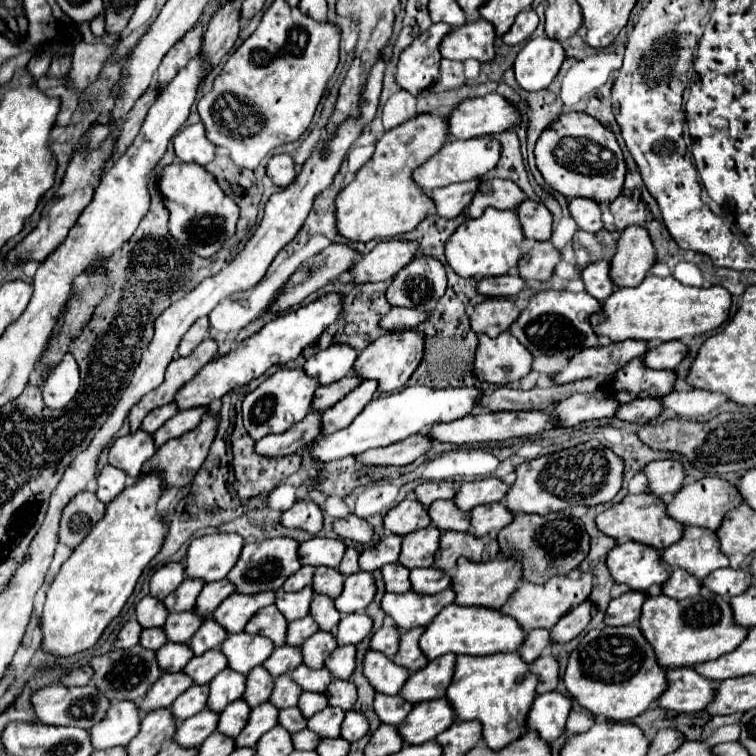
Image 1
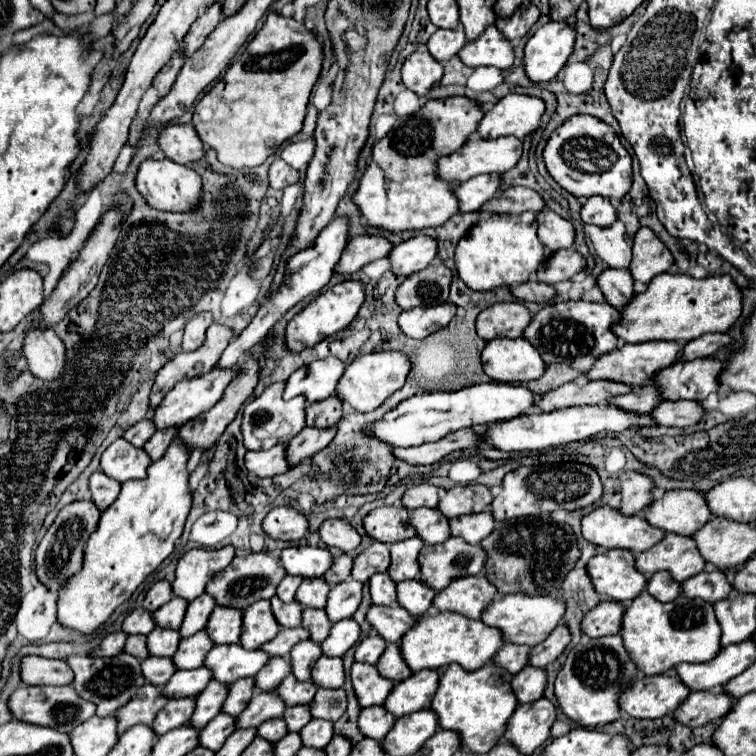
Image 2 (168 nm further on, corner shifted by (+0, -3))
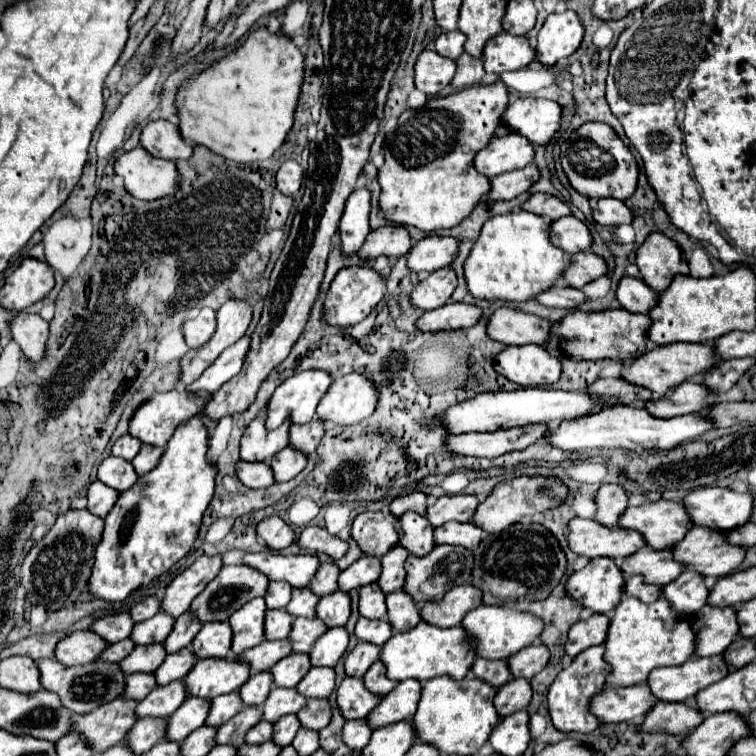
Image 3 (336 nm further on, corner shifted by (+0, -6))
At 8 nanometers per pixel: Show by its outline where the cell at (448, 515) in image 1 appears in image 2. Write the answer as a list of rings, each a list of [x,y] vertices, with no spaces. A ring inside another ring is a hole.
[[[432,508],[412,510],[410,524],[416,530],[416,536],[424,540],[424,544],[442,544],[446,538],[450,538],[448,518]]]

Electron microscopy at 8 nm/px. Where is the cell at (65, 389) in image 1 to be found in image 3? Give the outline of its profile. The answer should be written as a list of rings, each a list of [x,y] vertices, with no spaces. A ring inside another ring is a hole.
[[[18,313],[10,327],[12,327],[12,337],[20,345],[22,353],[32,363],[40,363],[40,359],[44,359],[46,355],[48,323],[40,315]]]

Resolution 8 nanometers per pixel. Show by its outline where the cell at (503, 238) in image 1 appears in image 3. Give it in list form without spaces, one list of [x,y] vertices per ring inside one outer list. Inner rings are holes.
[[[528,211],[488,219],[464,261],[470,293],[478,299],[526,301],[550,289],[566,269],[566,253],[548,241],[548,229],[550,223],[546,219]]]

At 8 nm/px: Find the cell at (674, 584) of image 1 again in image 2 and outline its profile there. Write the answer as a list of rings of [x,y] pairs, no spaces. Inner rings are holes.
[[[656,572],[646,582],[646,592],[660,602],[670,602],[680,594],[680,584],[674,582],[668,572]]]

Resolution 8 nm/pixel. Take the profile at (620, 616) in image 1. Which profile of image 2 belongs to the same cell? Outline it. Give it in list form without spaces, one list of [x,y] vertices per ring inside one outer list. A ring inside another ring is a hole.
[[[600,602],[596,608],[592,608],[584,620],[582,620],[582,634],[590,638],[600,636],[612,636],[620,632],[624,616],[624,606],[618,602]]]

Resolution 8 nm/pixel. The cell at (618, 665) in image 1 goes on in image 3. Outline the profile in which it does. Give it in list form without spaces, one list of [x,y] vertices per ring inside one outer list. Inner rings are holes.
[[[596,645],[596,647],[590,647],[590,649],[582,651],[580,655],[576,655],[572,659],[572,663],[556,675],[556,679],[548,691],[548,711],[550,711],[552,723],[556,729],[560,729],[564,733],[570,733],[570,731],[592,733],[602,725],[602,721],[590,713],[590,701],[594,695],[604,691],[606,677],[610,675],[610,671],[612,671],[612,667],[604,661],[604,645]]]

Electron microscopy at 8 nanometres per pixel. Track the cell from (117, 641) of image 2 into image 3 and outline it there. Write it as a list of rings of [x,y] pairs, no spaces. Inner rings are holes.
[[[74,631],[56,645],[56,659],[68,667],[78,667],[96,661],[110,643],[104,643],[100,635],[92,631]]]

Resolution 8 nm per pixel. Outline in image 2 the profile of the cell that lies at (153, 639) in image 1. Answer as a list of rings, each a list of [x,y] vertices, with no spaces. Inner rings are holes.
[[[128,636],[126,644],[124,644],[124,652],[128,652],[130,656],[136,656],[140,660],[148,658],[148,652],[146,652],[146,636]]]

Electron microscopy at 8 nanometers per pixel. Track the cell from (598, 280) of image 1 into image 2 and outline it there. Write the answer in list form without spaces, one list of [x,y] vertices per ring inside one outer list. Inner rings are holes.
[[[604,270],[598,276],[598,286],[606,296],[606,302],[618,310],[622,310],[634,292],[634,278],[628,270]]]

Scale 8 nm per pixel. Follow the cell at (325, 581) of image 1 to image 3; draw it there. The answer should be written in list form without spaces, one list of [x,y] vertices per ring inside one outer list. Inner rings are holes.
[[[302,587],[302,589],[294,589],[292,591],[292,599],[290,599],[286,609],[294,617],[314,619],[316,617],[316,603],[318,601],[320,601],[318,595],[314,595],[308,587]]]

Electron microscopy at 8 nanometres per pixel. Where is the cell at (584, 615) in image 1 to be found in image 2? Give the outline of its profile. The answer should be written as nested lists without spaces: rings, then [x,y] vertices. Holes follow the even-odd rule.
[[[558,624],[544,642],[540,642],[538,646],[530,650],[528,664],[538,666],[538,668],[548,666],[550,662],[554,662],[560,656],[560,652],[568,646],[568,642],[570,642],[570,632],[566,624]]]

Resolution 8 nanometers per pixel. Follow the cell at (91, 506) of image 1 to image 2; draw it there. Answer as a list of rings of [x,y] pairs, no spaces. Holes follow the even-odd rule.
[[[92,500],[70,502],[58,512],[54,524],[48,528],[48,532],[44,534],[44,538],[36,548],[36,576],[48,590],[58,592],[66,584],[66,580],[72,578],[82,568],[84,546],[90,534],[98,528],[98,520],[100,520],[100,510]]]

